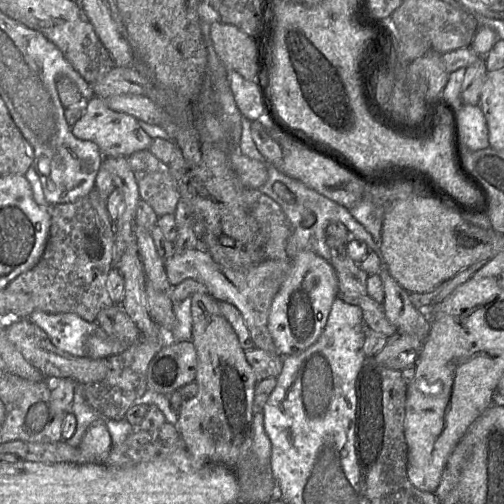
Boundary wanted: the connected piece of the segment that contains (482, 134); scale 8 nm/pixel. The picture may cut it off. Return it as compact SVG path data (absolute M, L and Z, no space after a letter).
M462 105L457 113L461 143L474 151L489 147L488 128L480 106Z

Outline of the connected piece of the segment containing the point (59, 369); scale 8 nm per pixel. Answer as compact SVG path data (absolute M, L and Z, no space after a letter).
M29 319L8 321L5 323L5 332L8 340L14 344L32 366L46 377L46 380L55 381L61 378L71 378L77 383L89 384L101 381L109 371L108 358L93 360L64 352L55 347L47 334Z

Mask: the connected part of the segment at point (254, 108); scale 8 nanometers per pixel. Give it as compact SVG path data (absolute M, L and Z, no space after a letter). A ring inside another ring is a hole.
M234 70L228 71L230 87L235 103L243 117L248 121L265 118L263 101L255 80L246 80Z

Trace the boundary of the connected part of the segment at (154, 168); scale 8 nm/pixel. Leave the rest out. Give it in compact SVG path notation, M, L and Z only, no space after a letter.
M149 150L137 151L127 158L140 199L148 203L158 217L174 215L180 195L169 167Z

